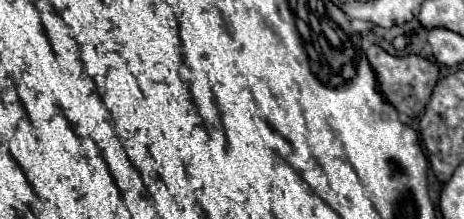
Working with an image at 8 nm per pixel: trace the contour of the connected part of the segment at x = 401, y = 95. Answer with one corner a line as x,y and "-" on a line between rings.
371,46
365,54
367,54
367,60
369,60
369,64
371,64
373,72
375,72
379,94
399,114
417,116
425,108
425,104
427,104
427,100
429,100
429,96
433,92
433,86
435,86
435,82
439,78
437,64
431,64
431,62
419,58
419,56
401,56
401,58
397,58
397,56
387,54
379,46

